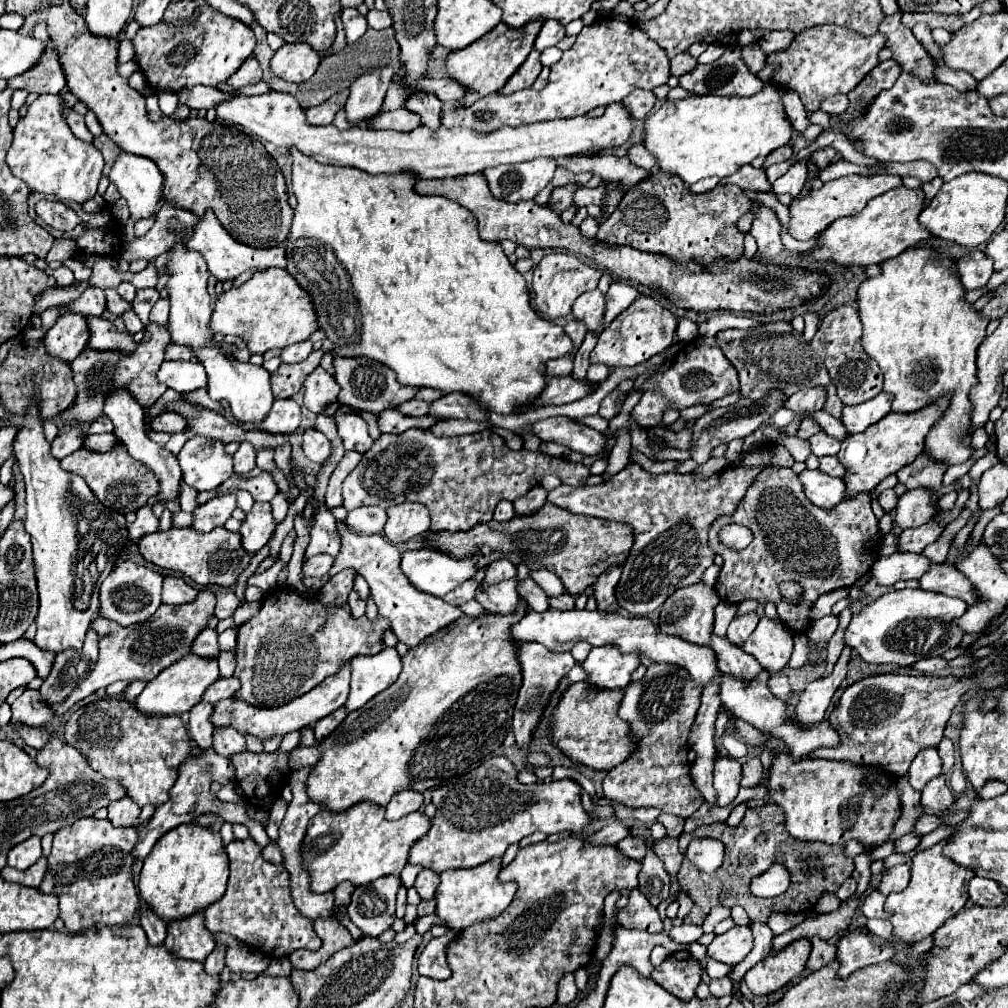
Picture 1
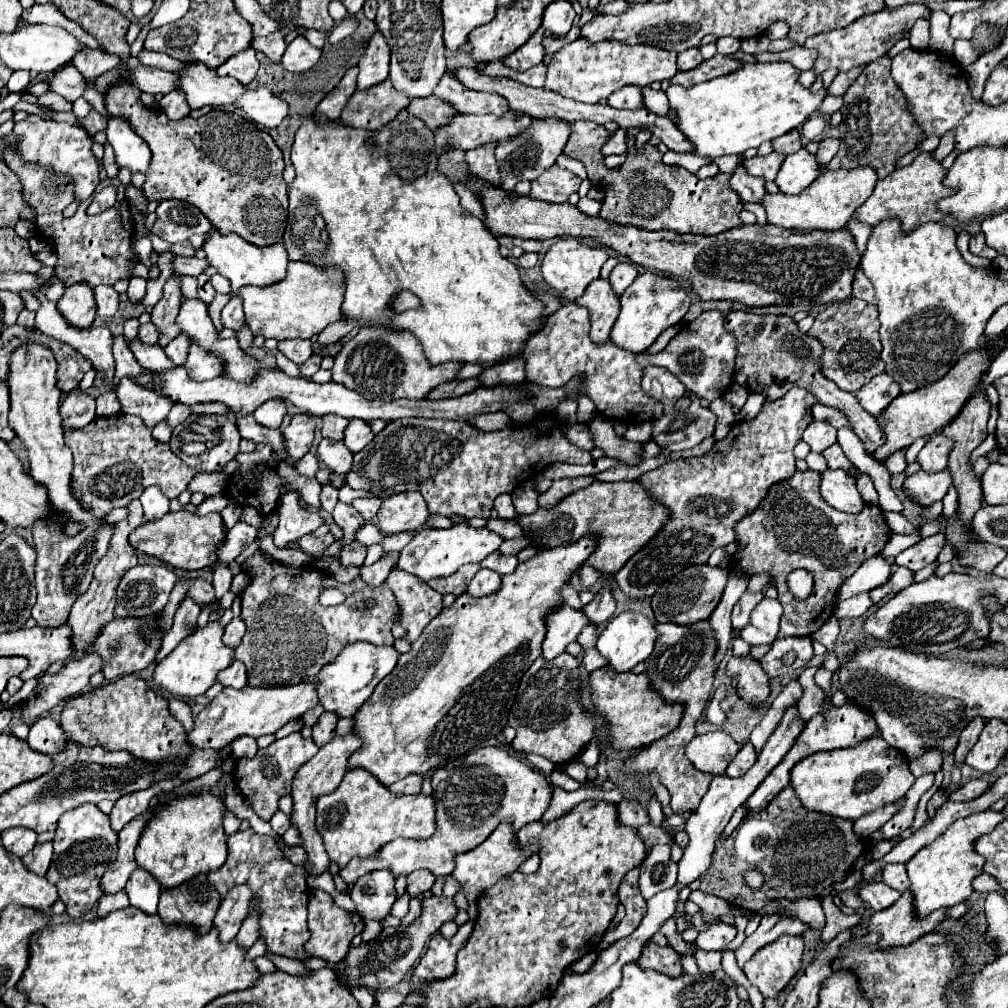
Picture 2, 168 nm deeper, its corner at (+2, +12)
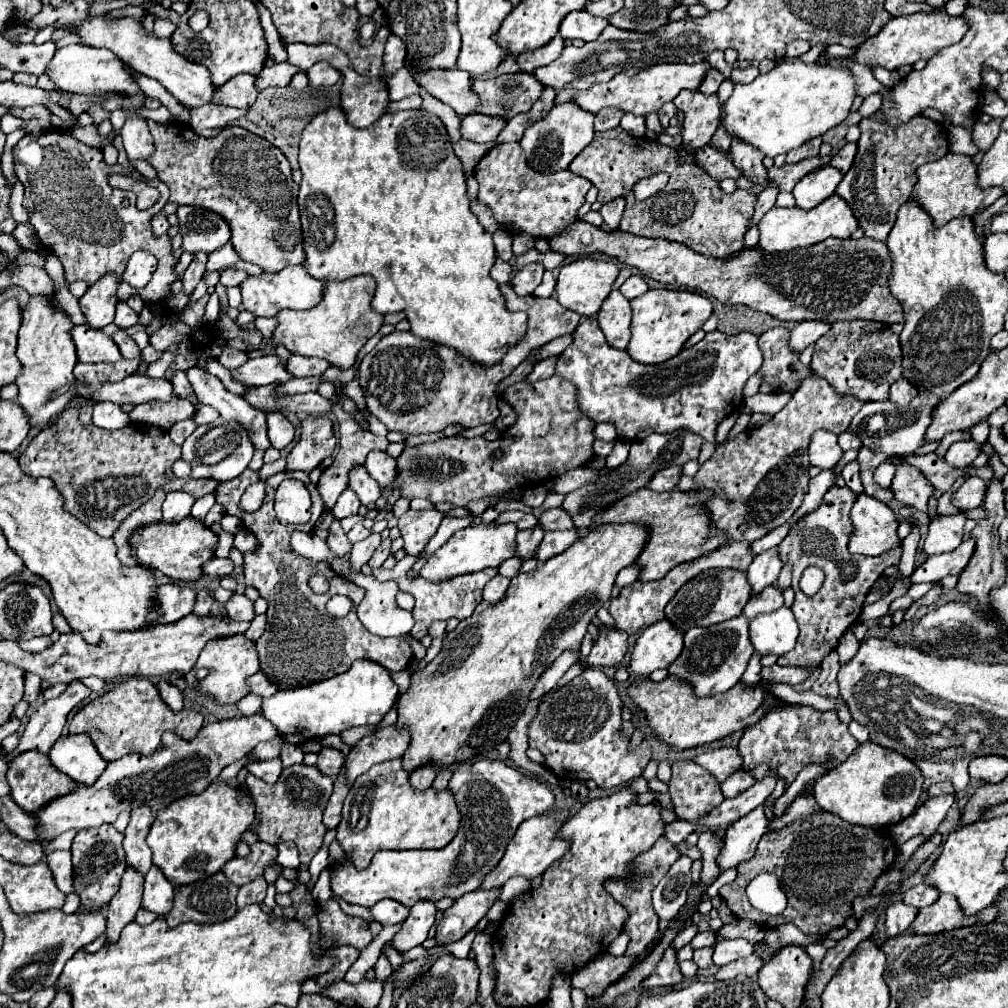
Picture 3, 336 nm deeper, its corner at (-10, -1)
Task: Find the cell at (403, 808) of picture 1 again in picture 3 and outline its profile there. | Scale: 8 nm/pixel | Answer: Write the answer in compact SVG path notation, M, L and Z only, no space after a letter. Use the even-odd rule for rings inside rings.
M420 766L420 770L412 770L412 774L410 774L412 788L416 788L416 790L430 788L434 778L436 778L436 768L434 766Z

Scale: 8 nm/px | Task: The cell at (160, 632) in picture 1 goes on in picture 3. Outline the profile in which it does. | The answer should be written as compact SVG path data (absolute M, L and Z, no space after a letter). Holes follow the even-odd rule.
M76 680L76 682L70 682L68 688L58 698L46 700L28 720L18 748L6 756L6 762L12 762L12 758L28 750L38 750L48 754L50 746L62 734L68 712L74 706L78 706L84 698L88 698L90 692L92 692L90 688L86 688L80 680Z

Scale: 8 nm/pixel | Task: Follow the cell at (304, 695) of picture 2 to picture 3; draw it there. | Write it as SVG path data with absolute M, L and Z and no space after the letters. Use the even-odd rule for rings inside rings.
M262 712L252 716L212 722L204 726L192 740L184 740L172 732L164 732L156 754L152 756L128 754L120 760L114 760L108 764L106 772L98 778L94 786L78 784L76 792L56 798L48 806L44 806L44 810L36 812L34 816L40 822L38 826L40 836L50 842L52 838L56 838L66 830L84 830L102 824L112 824L116 822L116 816L122 810L134 810L136 806L162 808L172 802L172 794L174 800L186 794L198 794L208 786L208 782L214 782L228 764L240 760L258 742L274 740L274 738L278 738L278 732L272 726L272 722L262 718Z

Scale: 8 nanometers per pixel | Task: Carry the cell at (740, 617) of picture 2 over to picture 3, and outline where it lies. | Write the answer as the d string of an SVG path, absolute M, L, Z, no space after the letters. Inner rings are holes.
M772 584L772 586L766 586L762 592L754 594L754 596L748 600L748 604L744 606L744 612L742 612L742 614L744 614L748 620L752 620L752 618L756 618L758 614L768 614L768 612L774 612L774 610L782 608L782 604L784 604L782 590Z

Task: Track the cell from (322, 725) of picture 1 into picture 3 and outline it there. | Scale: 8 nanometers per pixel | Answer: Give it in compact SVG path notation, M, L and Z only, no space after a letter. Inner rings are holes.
M324 748L320 754L318 754L318 770L324 774L324 776L338 776L338 772L342 770L342 764L344 764L344 754L334 750L334 748Z

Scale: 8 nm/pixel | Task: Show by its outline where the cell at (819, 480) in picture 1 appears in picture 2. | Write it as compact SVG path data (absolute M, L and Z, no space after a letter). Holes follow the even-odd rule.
M826 469L820 473L820 495L828 505L840 511L848 513L858 513L864 505L854 479L846 471L834 471Z

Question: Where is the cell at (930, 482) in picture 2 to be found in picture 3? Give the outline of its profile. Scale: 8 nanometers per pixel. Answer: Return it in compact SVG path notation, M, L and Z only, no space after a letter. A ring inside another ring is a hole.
M978 476L968 478L954 494L954 506L962 508L962 510L982 506L984 504L984 486L986 486L986 482L982 478L978 478Z

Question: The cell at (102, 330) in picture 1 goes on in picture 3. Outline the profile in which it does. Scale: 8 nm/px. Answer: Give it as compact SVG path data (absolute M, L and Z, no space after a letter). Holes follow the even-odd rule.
M174 372L172 386L174 386L176 394L180 394L180 398L186 398L186 400L196 398L196 396L192 394L192 386L190 386L190 382L188 382L188 378L186 378L186 374L184 374L184 372Z

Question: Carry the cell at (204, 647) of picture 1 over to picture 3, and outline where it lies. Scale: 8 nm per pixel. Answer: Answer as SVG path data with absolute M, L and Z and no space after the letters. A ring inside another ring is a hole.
M200 590L200 592L198 592L196 606L194 606L194 614L198 614L198 616L208 616L208 614L210 614L210 608L212 608L212 602L214 602L214 596L212 596L208 590Z

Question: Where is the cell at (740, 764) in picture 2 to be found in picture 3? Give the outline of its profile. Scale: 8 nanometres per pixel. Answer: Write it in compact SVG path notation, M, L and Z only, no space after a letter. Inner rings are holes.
M738 770L736 774L728 776L728 780L724 780L724 782L720 784L720 790L722 790L724 798L734 798L734 796L742 794L744 790L748 790L752 784L754 784L752 774L744 772L744 770Z

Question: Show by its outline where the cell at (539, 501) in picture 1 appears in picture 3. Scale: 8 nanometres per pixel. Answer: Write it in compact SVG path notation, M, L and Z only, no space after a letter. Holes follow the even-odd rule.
M540 526L532 528L532 530L522 530L516 536L516 556L520 556L520 560L530 560L536 554L536 546L542 542L544 530Z

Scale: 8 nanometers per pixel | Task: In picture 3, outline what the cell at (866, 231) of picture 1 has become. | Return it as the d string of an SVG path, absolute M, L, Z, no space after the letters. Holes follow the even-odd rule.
M948 152L944 158L918 168L918 182L912 194L920 198L920 204L932 216L934 224L944 226L952 218L974 216L980 210L988 208L992 202L996 202L1004 194L1004 190L1000 188L982 190L980 186L976 186L976 164L972 162L972 156Z

